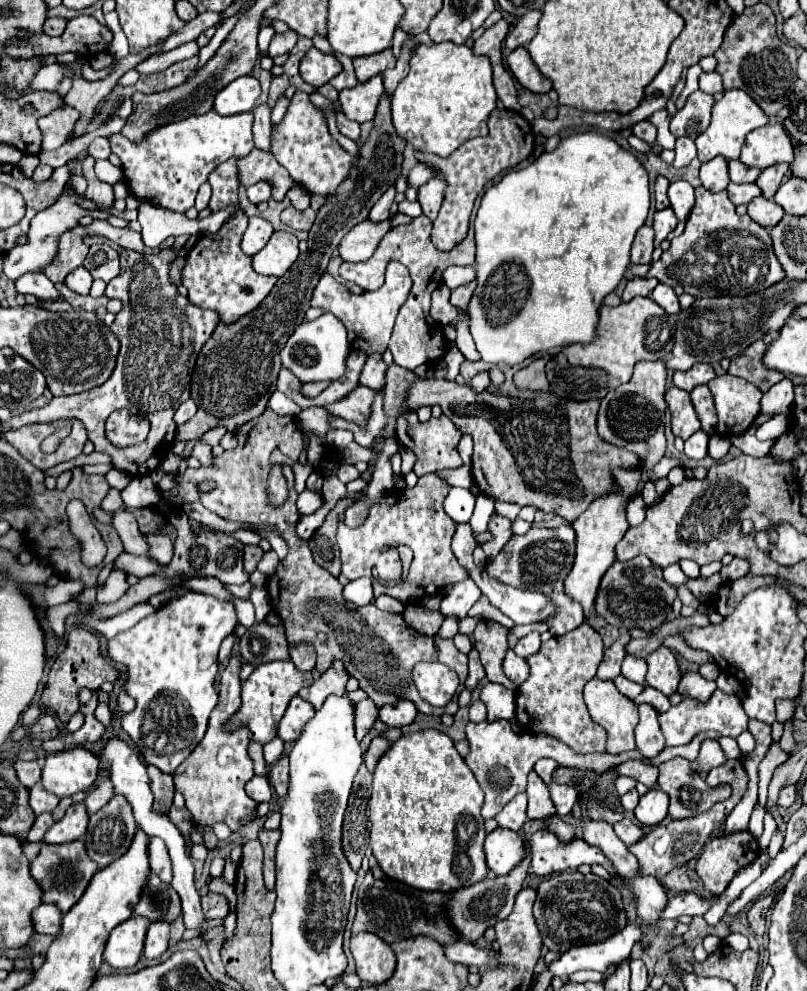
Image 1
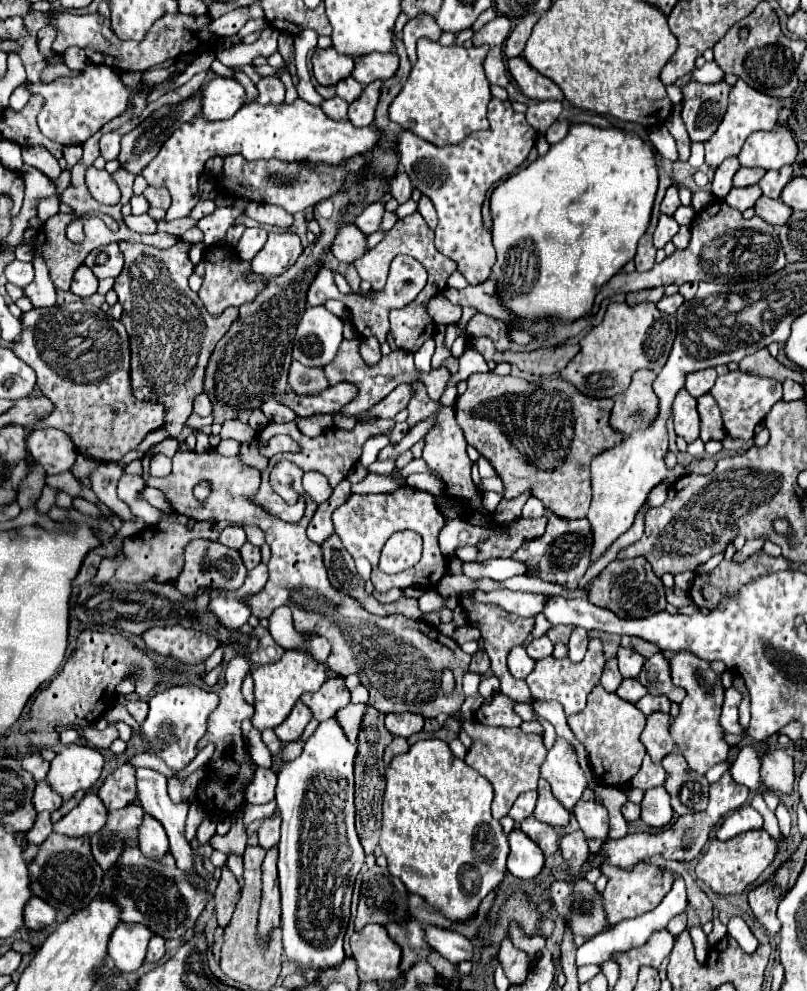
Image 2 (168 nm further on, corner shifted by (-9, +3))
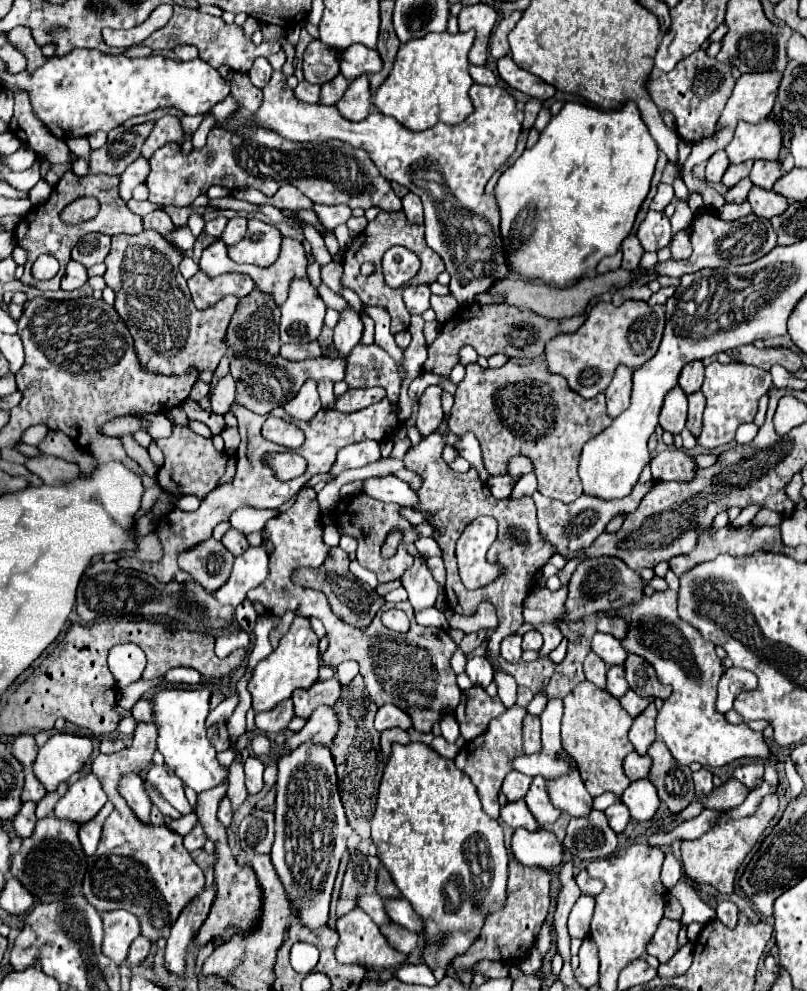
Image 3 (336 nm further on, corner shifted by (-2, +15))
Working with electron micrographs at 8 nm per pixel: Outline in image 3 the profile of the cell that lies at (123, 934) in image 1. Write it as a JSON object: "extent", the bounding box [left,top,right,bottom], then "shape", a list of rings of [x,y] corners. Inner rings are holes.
{"extent":[101,910,139,964],"shape":[[[111,910],[101,914],[105,926],[103,954],[115,964],[125,964],[131,942],[139,936],[139,920],[127,910]]]}

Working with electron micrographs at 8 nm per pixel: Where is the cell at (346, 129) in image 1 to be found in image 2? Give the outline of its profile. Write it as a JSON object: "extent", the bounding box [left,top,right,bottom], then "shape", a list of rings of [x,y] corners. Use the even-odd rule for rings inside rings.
{"extent":[320,96,348,120],"shape":[[[334,96],[330,100],[324,100],[324,104],[320,108],[332,120],[348,120],[348,102],[346,100],[340,100],[338,96]]]}

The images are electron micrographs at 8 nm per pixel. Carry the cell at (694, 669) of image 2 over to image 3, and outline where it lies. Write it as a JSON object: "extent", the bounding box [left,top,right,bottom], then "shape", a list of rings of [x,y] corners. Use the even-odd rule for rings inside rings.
{"extent":[621,588,769,768],"shape":[[[671,588],[655,592],[653,596],[641,596],[623,618],[629,624],[621,640],[623,648],[647,660],[655,668],[661,684],[673,686],[671,698],[663,702],[657,714],[655,730],[679,764],[689,766],[691,762],[699,762],[705,768],[715,768],[737,758],[769,758],[769,748],[761,732],[751,730],[747,724],[729,724],[725,716],[717,712],[717,682],[725,674],[725,668],[715,654],[715,644],[707,642],[691,624],[677,616],[677,594]]]}

